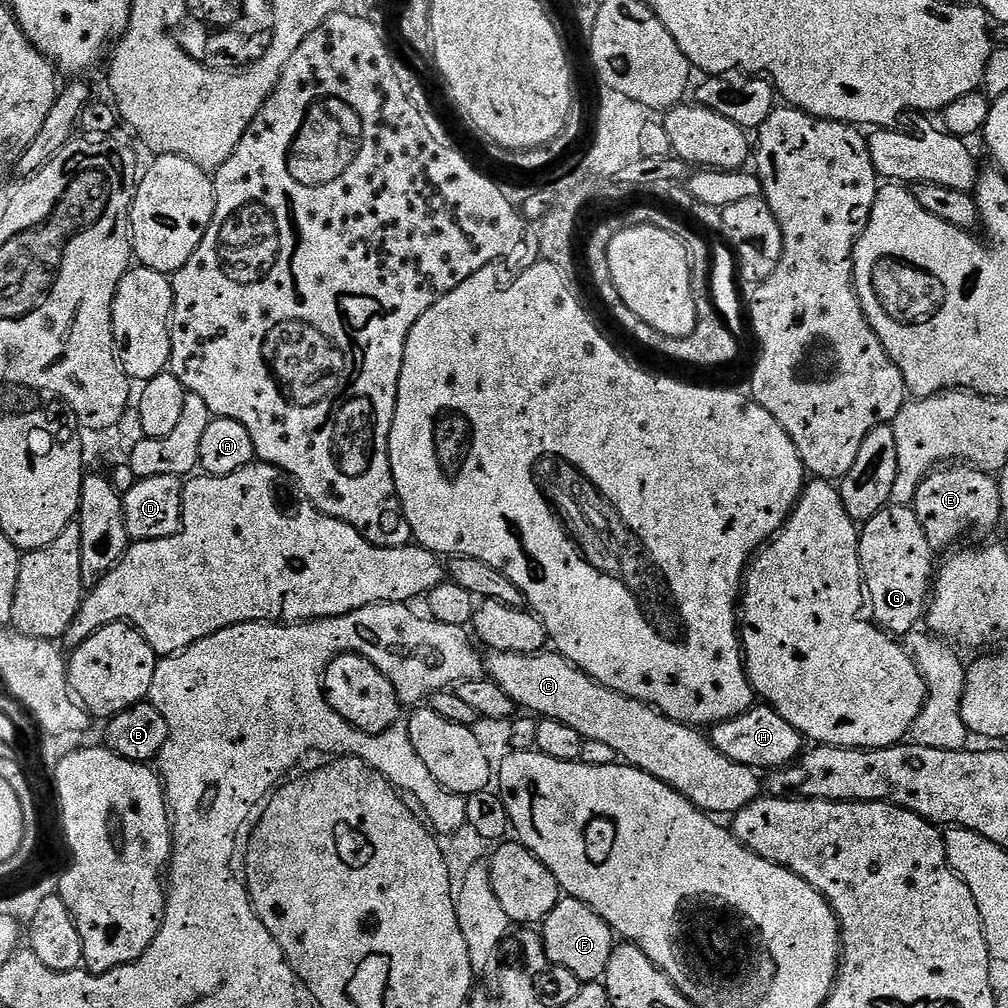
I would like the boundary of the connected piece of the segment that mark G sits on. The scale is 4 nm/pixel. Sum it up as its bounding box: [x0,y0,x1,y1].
[859,506,934,637]

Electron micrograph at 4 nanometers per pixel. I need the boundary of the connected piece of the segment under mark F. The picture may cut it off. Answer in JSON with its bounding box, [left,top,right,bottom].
[542,898,614,982]

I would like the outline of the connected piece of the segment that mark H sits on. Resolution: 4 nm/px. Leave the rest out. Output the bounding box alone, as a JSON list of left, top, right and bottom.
[711,706,802,770]

